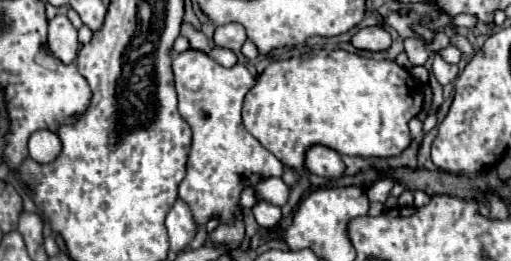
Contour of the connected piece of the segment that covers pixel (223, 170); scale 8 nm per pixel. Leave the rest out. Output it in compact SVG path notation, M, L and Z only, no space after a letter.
M195 49L173 57L173 73L179 113L193 131L187 175L179 185L179 199L189 205L197 225L205 225L213 215L221 217L219 223L231 223L237 217L237 209L241 209L239 195L245 187L283 175L283 163L267 151L241 121L243 99L255 85L255 77L245 65L225 69L207 53Z

